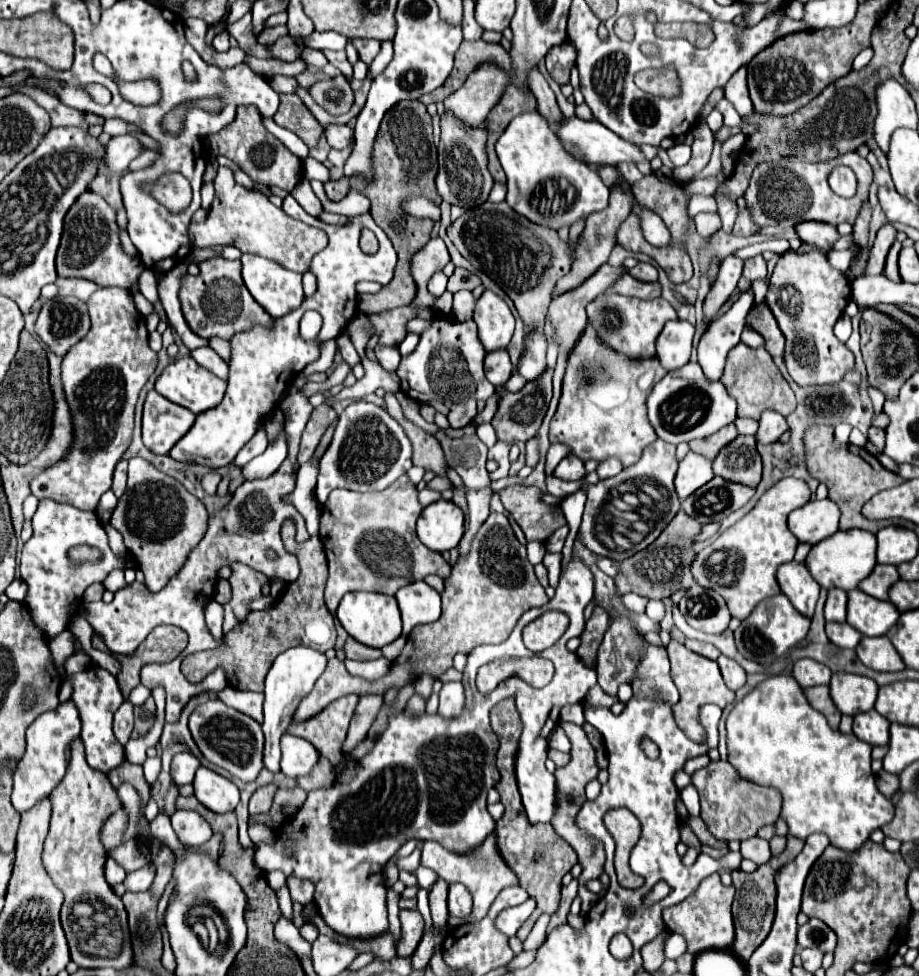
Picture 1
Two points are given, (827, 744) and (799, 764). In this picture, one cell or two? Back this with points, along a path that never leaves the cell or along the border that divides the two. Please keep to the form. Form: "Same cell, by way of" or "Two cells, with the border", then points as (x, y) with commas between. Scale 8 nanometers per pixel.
Same cell, by way of (831, 747)

